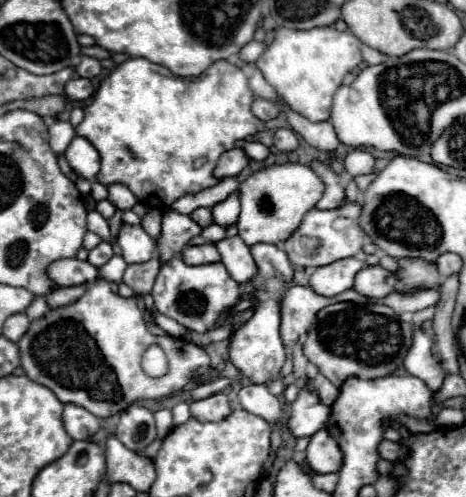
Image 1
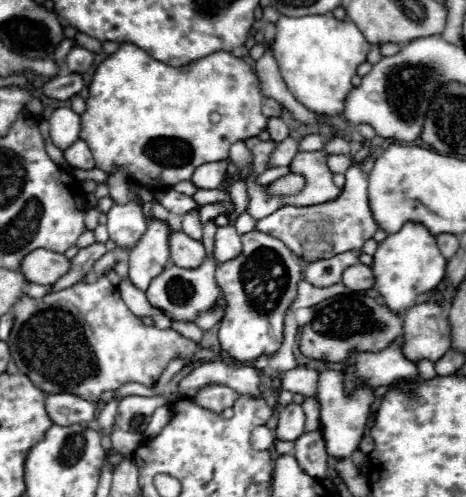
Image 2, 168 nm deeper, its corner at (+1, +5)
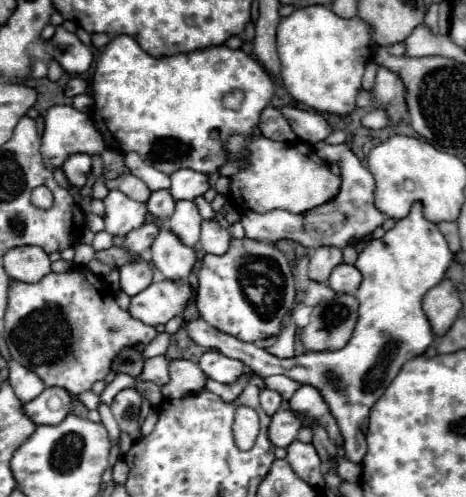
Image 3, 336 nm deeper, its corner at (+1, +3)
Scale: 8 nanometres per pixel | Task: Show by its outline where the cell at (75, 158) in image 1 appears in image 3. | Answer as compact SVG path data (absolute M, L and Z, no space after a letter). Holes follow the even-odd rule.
M72 154L66 158L64 162L64 172L70 180L72 186L76 188L82 188L90 176L90 170L92 170L92 158L88 154Z

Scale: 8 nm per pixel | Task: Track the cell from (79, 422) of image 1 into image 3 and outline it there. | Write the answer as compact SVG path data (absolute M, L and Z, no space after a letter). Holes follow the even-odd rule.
M46 388L38 398L24 404L24 412L36 424L60 424L72 412L72 396L64 388Z

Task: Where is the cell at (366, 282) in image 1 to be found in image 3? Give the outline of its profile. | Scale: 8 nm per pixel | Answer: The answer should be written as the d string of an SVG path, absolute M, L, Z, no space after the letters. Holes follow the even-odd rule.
M340 264L336 266L336 270L330 274L328 286L336 292L344 292L344 294L354 294L360 288L362 282L362 274L356 266L350 264Z

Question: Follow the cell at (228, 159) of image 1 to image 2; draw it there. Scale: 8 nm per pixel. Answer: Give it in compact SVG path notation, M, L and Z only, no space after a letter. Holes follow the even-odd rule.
M226 160L222 162L210 162L210 164L202 164L200 168L196 168L196 172L192 174L192 184L196 188L220 188L224 182L224 174L226 174Z

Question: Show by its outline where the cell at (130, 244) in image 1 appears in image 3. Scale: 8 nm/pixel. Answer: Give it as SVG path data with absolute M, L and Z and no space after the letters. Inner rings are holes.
M110 190L108 196L104 198L104 206L106 206L104 212L106 230L112 236L124 236L146 222L146 206L130 200L120 190Z

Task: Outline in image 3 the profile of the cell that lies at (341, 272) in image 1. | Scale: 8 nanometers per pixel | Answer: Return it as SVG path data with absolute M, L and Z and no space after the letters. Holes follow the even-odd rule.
M318 248L312 256L310 256L310 264L308 264L308 278L314 282L322 282L326 284L332 270L336 266L340 266L342 260L342 250L336 248Z

